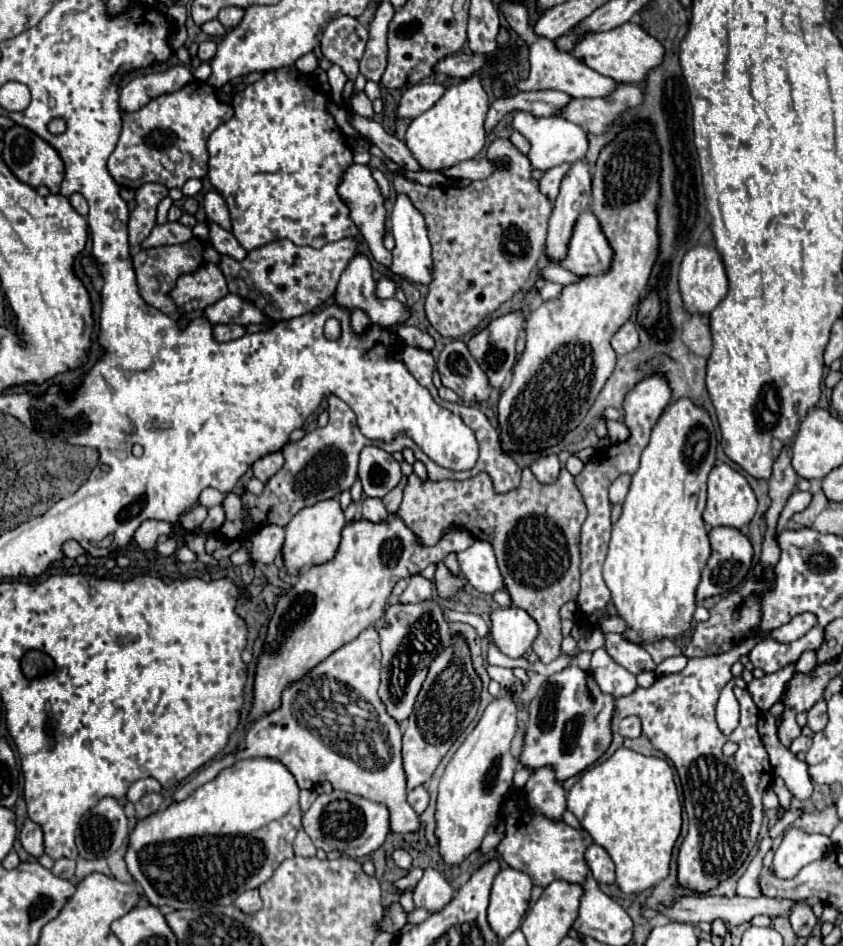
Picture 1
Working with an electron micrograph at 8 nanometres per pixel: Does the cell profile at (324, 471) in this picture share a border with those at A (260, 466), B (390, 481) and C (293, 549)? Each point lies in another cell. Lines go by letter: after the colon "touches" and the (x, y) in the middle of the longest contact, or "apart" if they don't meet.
A: touches (280, 468)
B: touches (358, 459)
C: touches (308, 506)

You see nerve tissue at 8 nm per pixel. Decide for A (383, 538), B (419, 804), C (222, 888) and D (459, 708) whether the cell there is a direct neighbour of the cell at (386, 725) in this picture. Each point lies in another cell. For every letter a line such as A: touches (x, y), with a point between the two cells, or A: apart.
A: touches (308, 672)
B: touches (411, 805)
C: touches (234, 764)
D: touches (401, 758)

